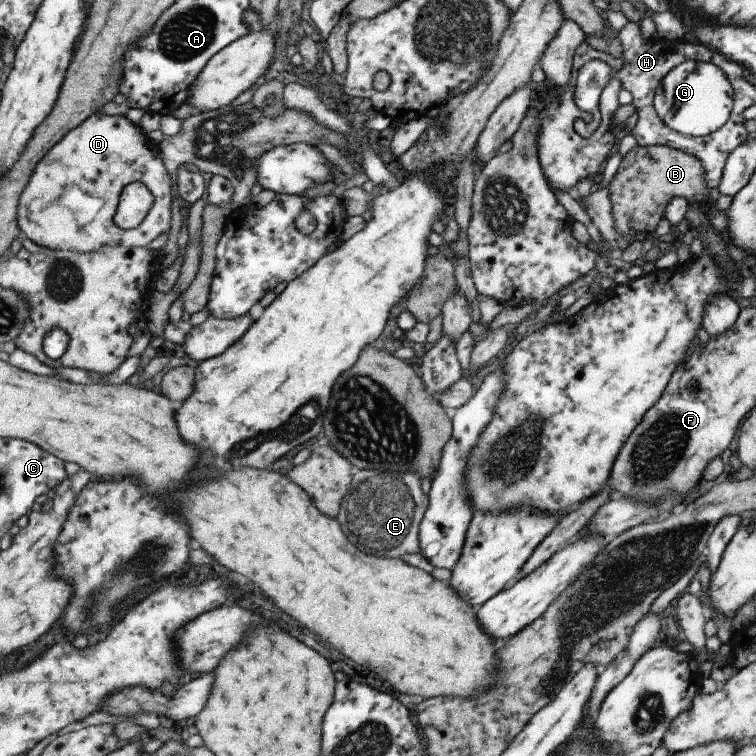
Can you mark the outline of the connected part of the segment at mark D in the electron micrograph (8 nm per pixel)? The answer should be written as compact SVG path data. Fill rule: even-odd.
M94 114L92 118L88 118L88 122L72 130L40 162L32 182L20 201L19 225L21 230L36 244L50 248L50 250L76 250L76 252L93 253L114 246L133 249L145 247L150 242L154 242L156 238L160 238L161 234L168 234L172 230L172 224L174 224L172 181L172 174L164 162L163 154L160 154L158 145L154 144L148 133L144 133L138 124L134 124L125 115ZM56 174L66 174L66 178L62 178L60 182L52 182ZM137 182L143 182L148 186L156 197L156 202L142 226L135 229L123 229L116 224L115 219L119 211L119 203L122 202L126 188Z

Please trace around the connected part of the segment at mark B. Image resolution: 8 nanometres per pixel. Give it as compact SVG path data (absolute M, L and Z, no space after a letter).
M664 145L632 147L622 158L622 162L609 184L614 228L626 242L642 241L656 230L656 225L664 218L665 206L674 196L688 200L690 204L703 204L710 194L704 180L704 170L698 158L686 152Z

